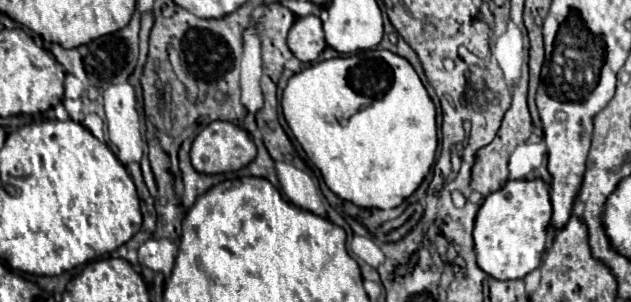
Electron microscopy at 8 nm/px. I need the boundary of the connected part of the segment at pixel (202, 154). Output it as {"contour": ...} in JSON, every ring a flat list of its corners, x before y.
{"contour":[[212,122,208,124,192,142,192,150,190,150,190,160,196,172,200,174,224,174,224,172,234,172,240,170,244,166,248,166,256,156,256,146,250,138,250,134,240,128,234,126,232,122]]}

